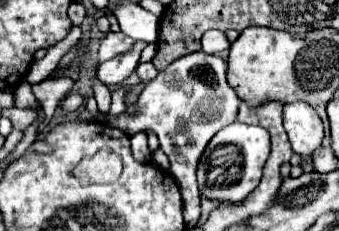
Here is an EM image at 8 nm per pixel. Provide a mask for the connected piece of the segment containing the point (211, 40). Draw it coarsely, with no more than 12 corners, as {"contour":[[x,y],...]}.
{"contour":[[207,31],[201,45],[205,53],[229,49],[225,33]]}

